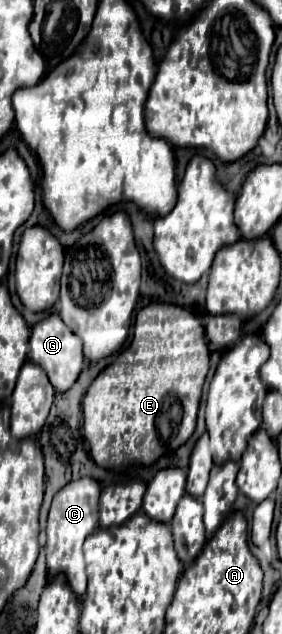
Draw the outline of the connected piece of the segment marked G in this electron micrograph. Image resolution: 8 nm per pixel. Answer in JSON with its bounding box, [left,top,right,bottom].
[28,314,84,392]

